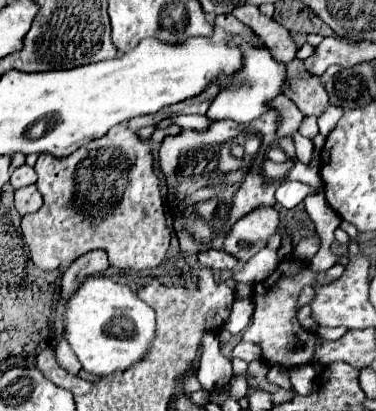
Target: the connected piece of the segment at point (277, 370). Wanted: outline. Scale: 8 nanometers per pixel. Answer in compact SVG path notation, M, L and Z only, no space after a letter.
M273 365L267 379L279 387L283 387L285 391L291 391L291 383L289 383L289 375L287 375L287 369L285 367L279 367L279 365Z

